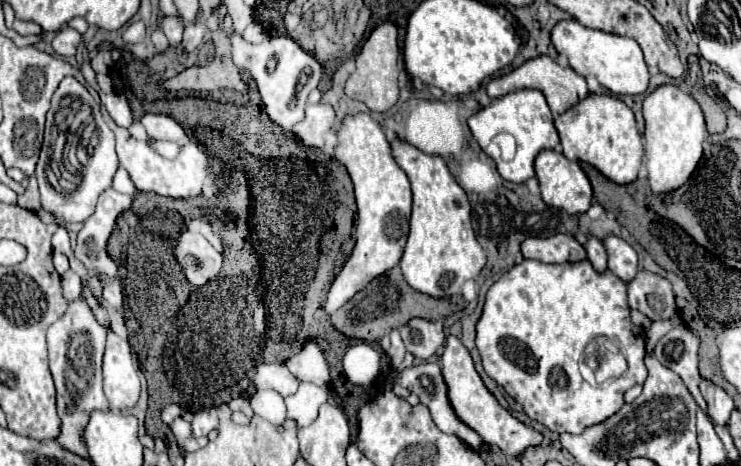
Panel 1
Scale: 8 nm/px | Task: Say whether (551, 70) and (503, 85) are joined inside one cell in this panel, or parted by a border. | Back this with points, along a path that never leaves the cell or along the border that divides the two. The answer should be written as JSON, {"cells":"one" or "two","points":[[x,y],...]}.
{"cells":"one","points":[[527,75]]}

